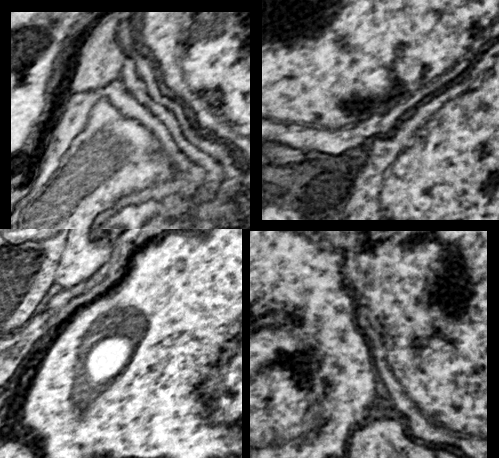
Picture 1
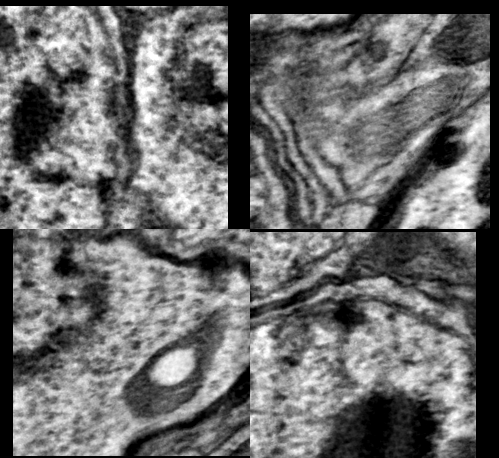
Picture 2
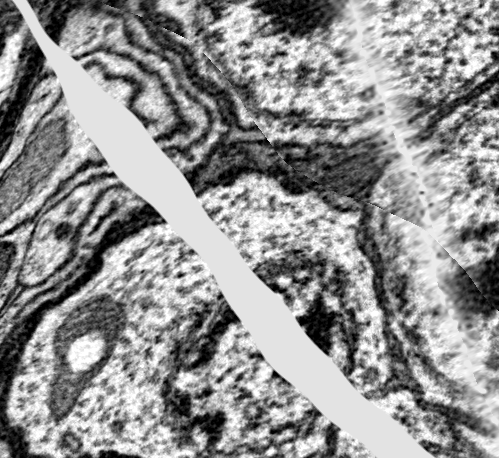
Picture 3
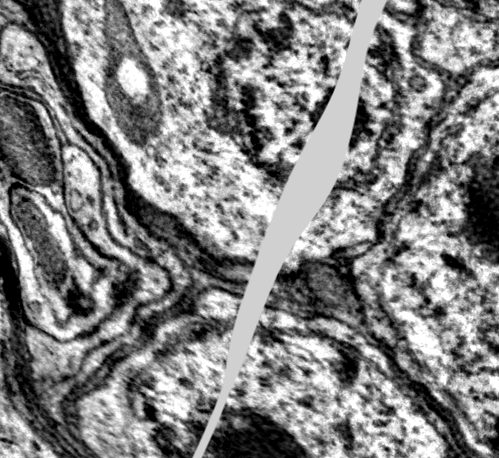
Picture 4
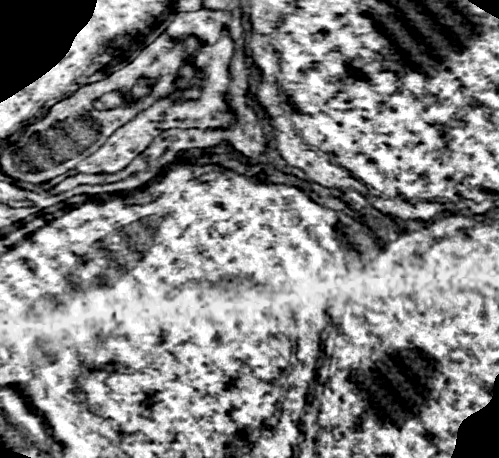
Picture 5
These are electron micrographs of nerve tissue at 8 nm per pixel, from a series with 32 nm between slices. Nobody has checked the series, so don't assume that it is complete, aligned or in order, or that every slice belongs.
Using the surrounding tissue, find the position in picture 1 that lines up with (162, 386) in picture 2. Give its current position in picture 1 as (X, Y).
(114, 336)

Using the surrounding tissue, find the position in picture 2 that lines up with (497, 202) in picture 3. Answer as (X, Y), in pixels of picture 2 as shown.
(26, 199)

